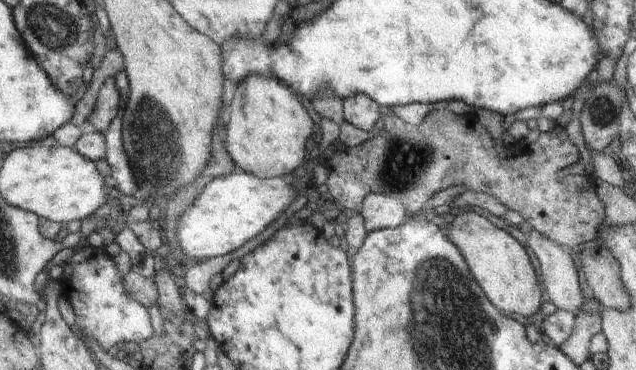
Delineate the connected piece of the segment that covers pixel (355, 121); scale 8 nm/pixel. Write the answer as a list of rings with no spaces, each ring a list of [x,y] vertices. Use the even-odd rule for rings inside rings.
[[[353,94],[343,99],[344,119],[361,130],[369,132],[375,128],[375,122],[382,120],[379,105],[365,94]]]

